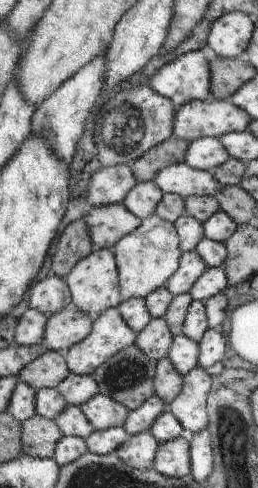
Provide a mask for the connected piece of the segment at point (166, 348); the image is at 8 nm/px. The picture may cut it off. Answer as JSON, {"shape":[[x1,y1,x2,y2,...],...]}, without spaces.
{"shape":[[154,317,153,321,142,332,139,332,136,343,159,362,169,356,175,338,168,319]]}

